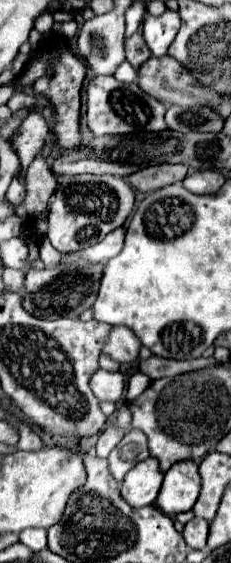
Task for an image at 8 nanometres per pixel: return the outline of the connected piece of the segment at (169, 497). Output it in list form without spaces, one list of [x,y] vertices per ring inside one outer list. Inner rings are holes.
[[[190,459],[178,461],[166,471],[156,503],[166,515],[178,515],[182,511],[190,511],[200,495],[200,487],[202,481],[198,465]]]

